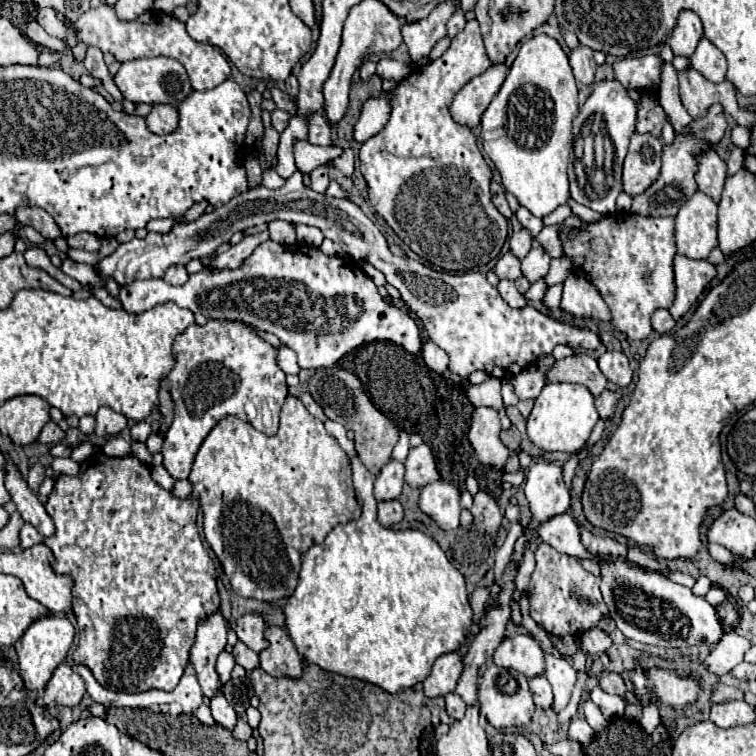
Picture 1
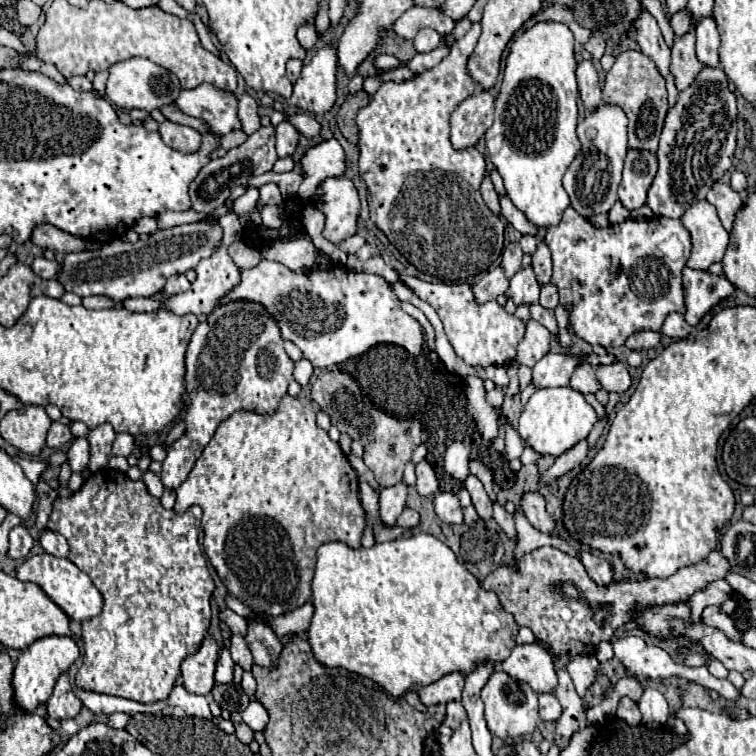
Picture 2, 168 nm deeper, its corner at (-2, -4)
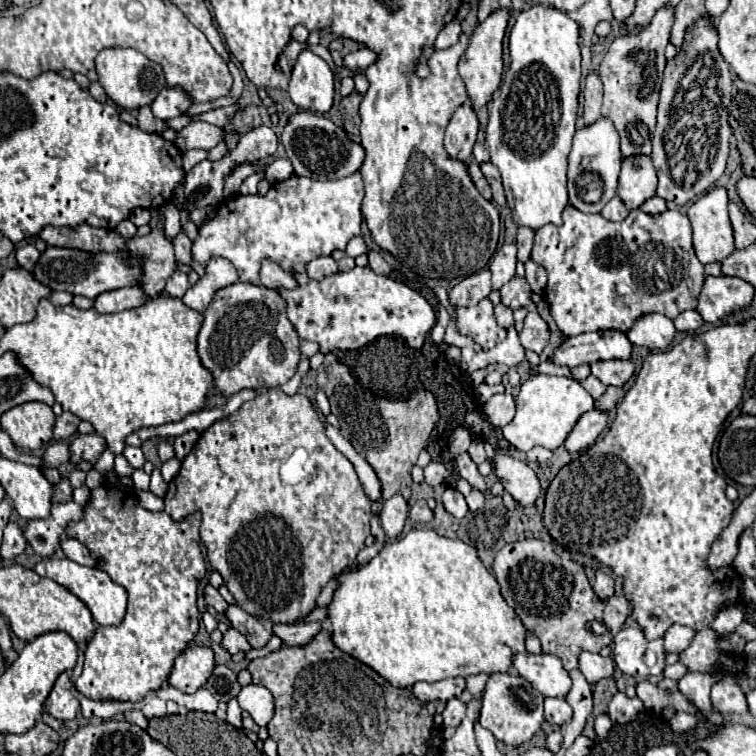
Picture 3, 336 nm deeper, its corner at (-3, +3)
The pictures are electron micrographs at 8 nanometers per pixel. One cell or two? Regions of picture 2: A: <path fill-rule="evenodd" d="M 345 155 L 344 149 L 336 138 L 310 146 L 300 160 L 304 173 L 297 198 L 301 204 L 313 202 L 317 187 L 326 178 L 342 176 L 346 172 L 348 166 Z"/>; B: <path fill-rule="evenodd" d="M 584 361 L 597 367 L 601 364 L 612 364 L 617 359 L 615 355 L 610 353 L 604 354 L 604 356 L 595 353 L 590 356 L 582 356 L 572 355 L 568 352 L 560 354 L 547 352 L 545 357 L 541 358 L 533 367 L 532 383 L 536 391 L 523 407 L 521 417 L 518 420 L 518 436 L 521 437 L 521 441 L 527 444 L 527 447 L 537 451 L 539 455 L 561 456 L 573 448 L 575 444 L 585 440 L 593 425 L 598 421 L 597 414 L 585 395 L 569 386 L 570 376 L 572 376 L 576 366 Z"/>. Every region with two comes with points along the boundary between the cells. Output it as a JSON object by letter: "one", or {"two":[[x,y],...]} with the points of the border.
{"A":"one","B":{"two":[[568,386],[550,386],[536,389]]}}

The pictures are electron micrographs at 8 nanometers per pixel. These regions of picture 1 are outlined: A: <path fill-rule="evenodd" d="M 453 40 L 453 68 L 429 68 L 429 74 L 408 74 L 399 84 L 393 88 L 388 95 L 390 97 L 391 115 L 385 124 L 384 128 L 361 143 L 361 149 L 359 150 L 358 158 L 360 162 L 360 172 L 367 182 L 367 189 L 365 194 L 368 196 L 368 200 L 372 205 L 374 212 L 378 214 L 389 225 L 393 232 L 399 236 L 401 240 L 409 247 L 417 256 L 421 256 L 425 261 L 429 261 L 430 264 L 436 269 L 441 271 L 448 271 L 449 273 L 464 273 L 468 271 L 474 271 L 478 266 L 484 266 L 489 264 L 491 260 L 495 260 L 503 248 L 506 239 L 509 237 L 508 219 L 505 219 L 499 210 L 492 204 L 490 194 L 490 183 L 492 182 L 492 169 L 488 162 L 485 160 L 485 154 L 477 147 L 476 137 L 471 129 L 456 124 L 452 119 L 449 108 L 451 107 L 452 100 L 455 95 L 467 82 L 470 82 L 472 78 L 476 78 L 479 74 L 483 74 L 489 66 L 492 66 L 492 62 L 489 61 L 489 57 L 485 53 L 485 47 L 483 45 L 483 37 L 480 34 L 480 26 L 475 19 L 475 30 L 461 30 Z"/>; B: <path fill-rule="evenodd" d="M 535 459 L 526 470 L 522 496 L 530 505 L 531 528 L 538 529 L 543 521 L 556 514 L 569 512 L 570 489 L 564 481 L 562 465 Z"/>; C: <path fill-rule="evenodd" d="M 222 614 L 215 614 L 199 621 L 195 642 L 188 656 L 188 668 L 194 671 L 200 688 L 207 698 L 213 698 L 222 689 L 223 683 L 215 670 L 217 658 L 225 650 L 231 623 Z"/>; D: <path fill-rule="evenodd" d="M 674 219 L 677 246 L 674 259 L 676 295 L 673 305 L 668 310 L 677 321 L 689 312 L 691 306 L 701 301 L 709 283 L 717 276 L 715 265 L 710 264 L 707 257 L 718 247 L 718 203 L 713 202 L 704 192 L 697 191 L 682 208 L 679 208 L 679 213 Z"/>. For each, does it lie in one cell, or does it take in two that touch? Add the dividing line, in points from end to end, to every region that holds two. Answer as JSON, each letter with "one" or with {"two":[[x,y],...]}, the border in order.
{"A":"one","B":"one","C":"one","D":{"two":[[677,254],[679,253],[693,259],[706,260]]}}

